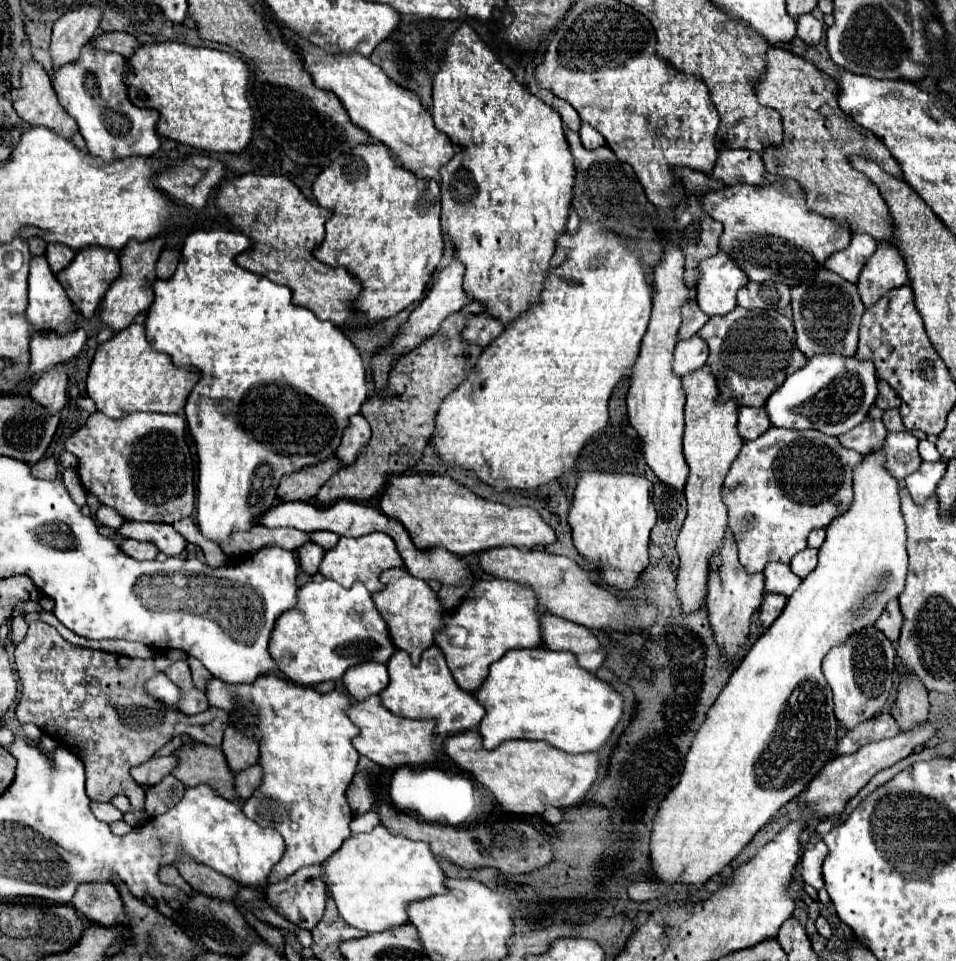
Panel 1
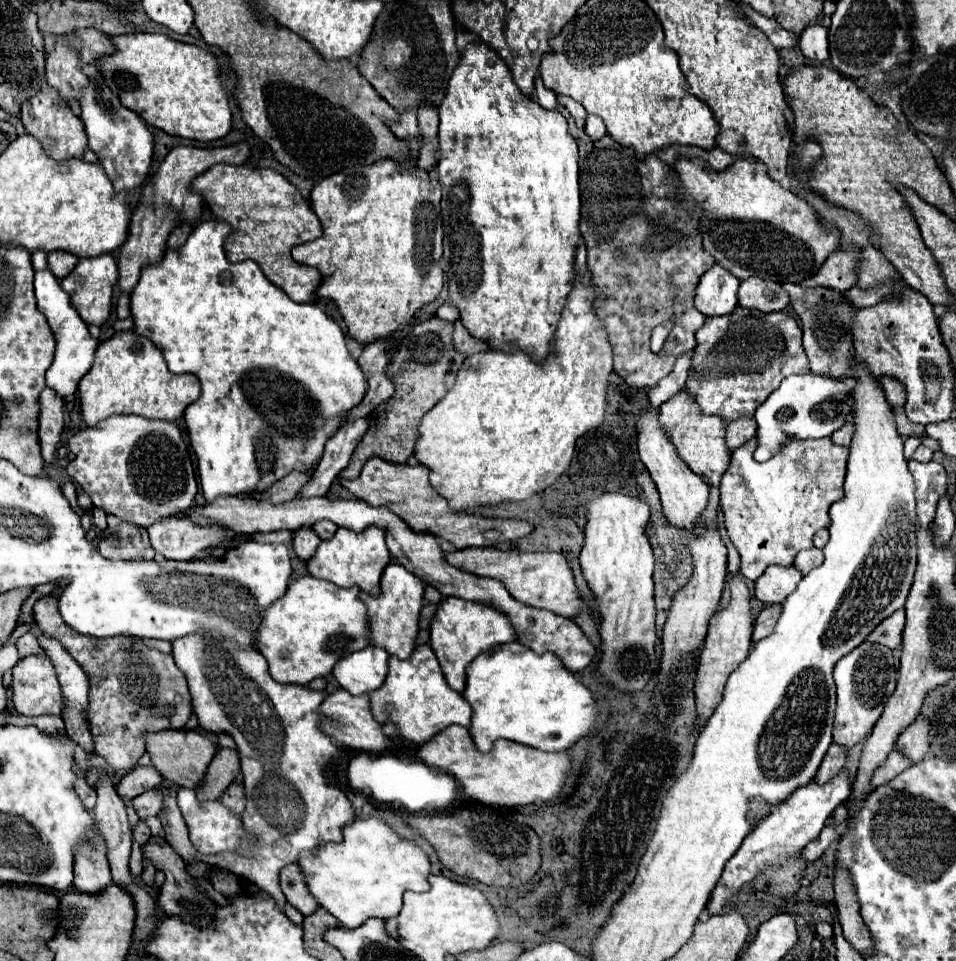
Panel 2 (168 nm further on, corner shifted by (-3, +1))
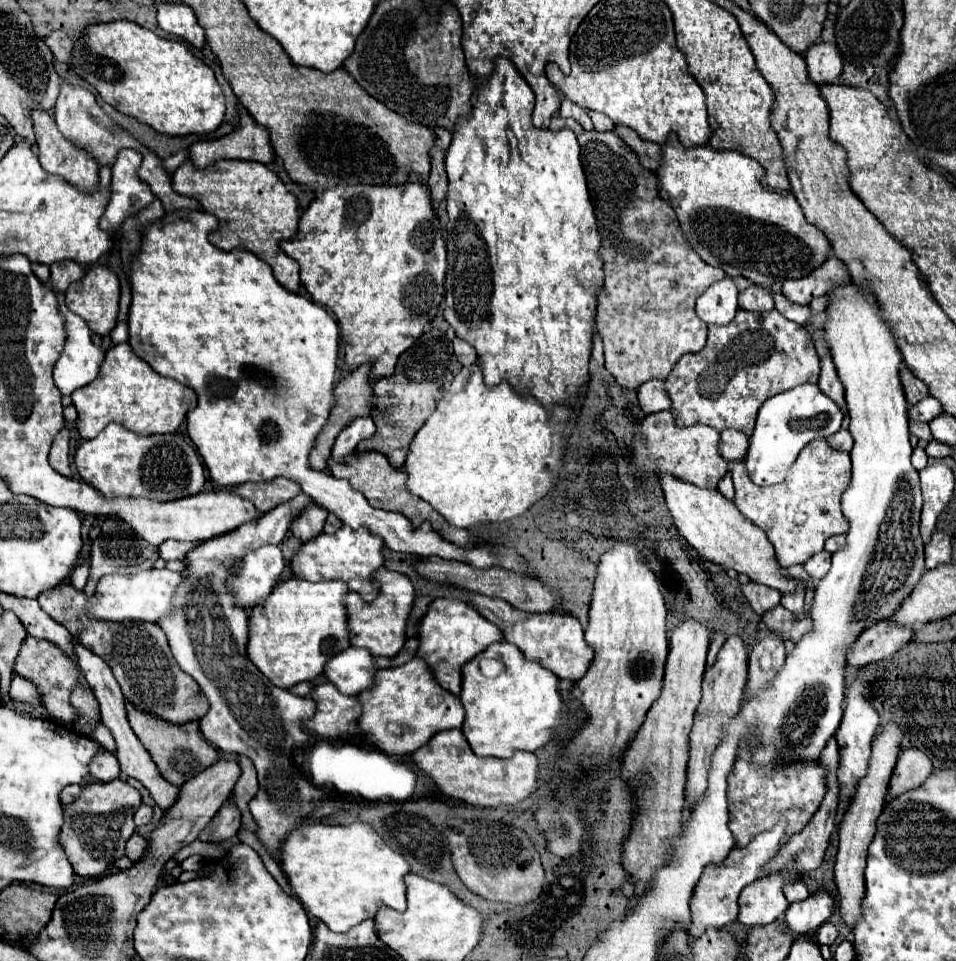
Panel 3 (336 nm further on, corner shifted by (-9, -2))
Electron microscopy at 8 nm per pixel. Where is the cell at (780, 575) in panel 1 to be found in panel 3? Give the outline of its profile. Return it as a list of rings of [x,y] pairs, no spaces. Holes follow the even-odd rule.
[[[800,586],[798,592],[794,592],[794,594],[784,594],[780,604],[782,604],[786,610],[790,610],[792,614],[800,614],[800,612],[804,610],[804,590],[802,590],[802,586]]]

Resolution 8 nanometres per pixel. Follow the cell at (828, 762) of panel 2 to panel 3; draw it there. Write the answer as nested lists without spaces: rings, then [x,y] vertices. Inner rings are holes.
[[[830,738],[826,742],[826,748],[822,750],[820,762],[828,768],[828,792],[826,798],[818,810],[814,814],[814,818],[810,820],[810,824],[799,834],[794,834],[788,842],[786,848],[782,848],[782,856],[778,856],[778,860],[774,860],[774,868],[782,868],[782,864],[786,864],[786,860],[790,860],[790,856],[794,856],[794,864],[790,864],[790,868],[782,868],[782,872],[802,872],[808,874],[810,870],[816,870],[822,864],[832,828],[834,828],[834,818],[836,818],[836,810],[838,810],[838,780],[836,780],[836,770],[838,770],[838,744],[834,738]]]

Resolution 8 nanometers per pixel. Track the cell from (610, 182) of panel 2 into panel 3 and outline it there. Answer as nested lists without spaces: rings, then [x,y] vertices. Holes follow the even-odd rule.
[[[560,116],[552,118],[550,128],[572,128],[578,136],[582,148],[582,166],[604,240],[600,254],[604,260],[606,278],[604,290],[598,296],[596,330],[604,342],[606,370],[616,378],[620,386],[632,390],[654,378],[666,380],[680,356],[698,352],[706,344],[706,324],[702,324],[702,320],[696,316],[694,302],[708,286],[726,278],[726,274],[720,268],[702,262],[690,248],[690,244],[682,236],[672,206],[658,194],[656,174],[640,166],[636,154],[620,140],[616,132],[586,132],[576,120],[562,120]]]

